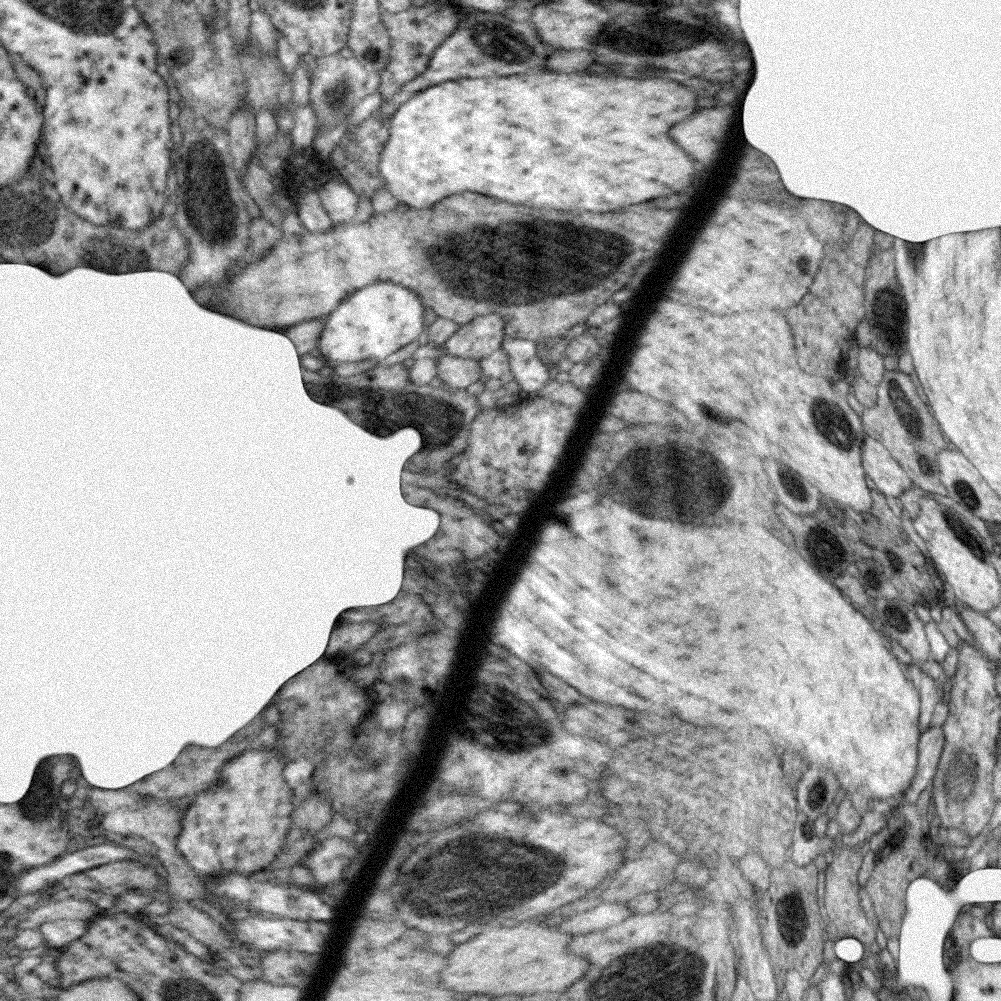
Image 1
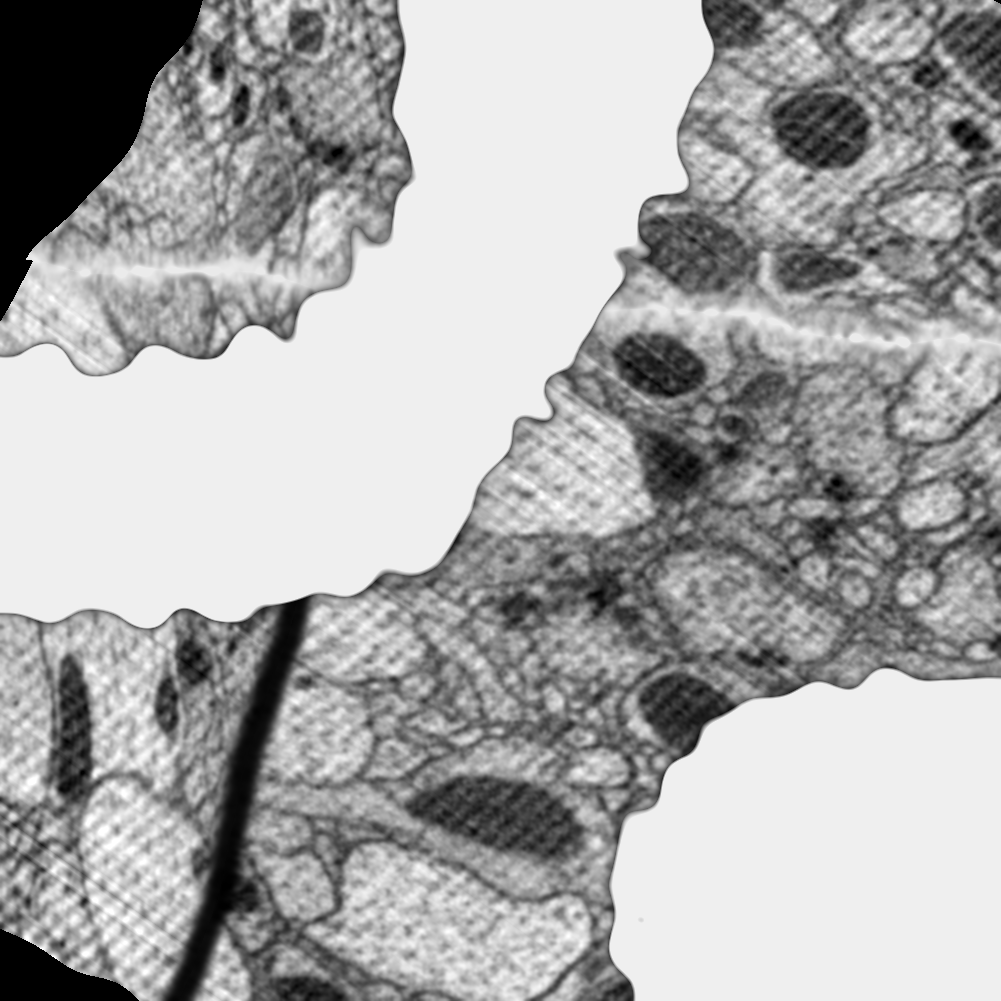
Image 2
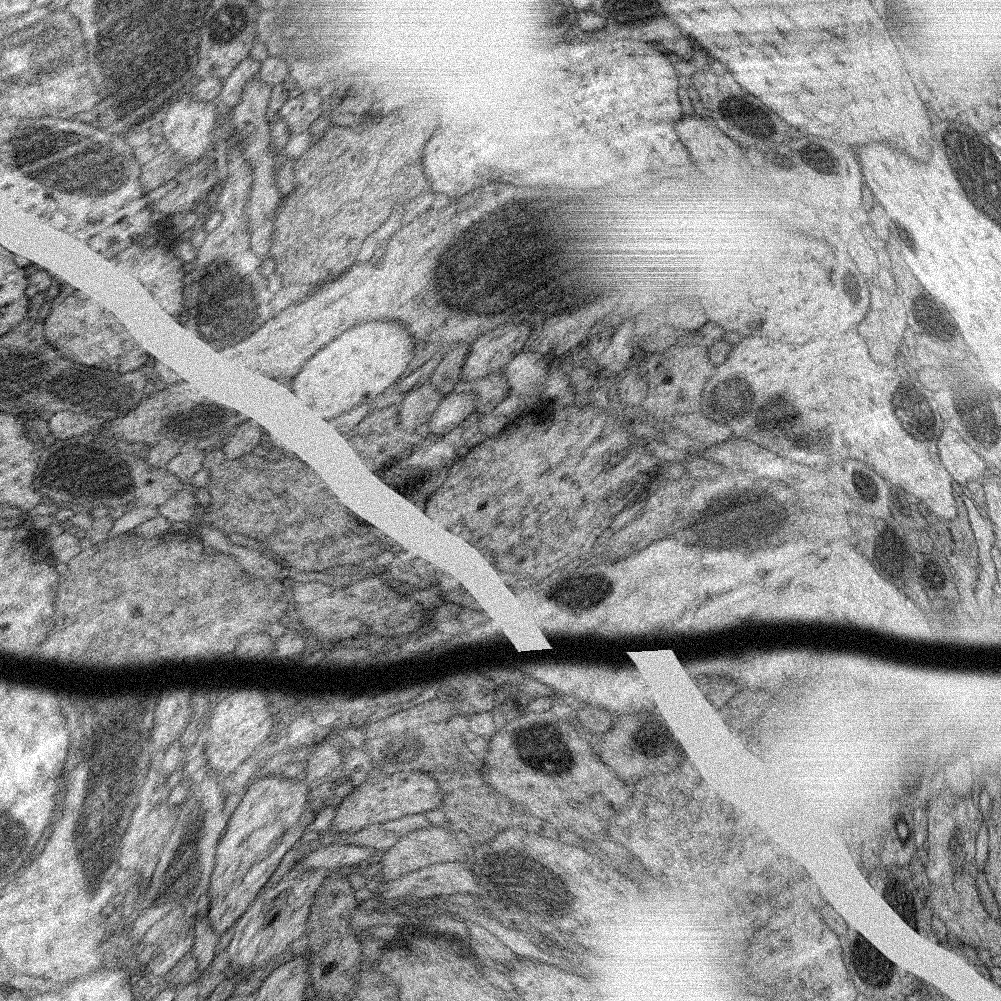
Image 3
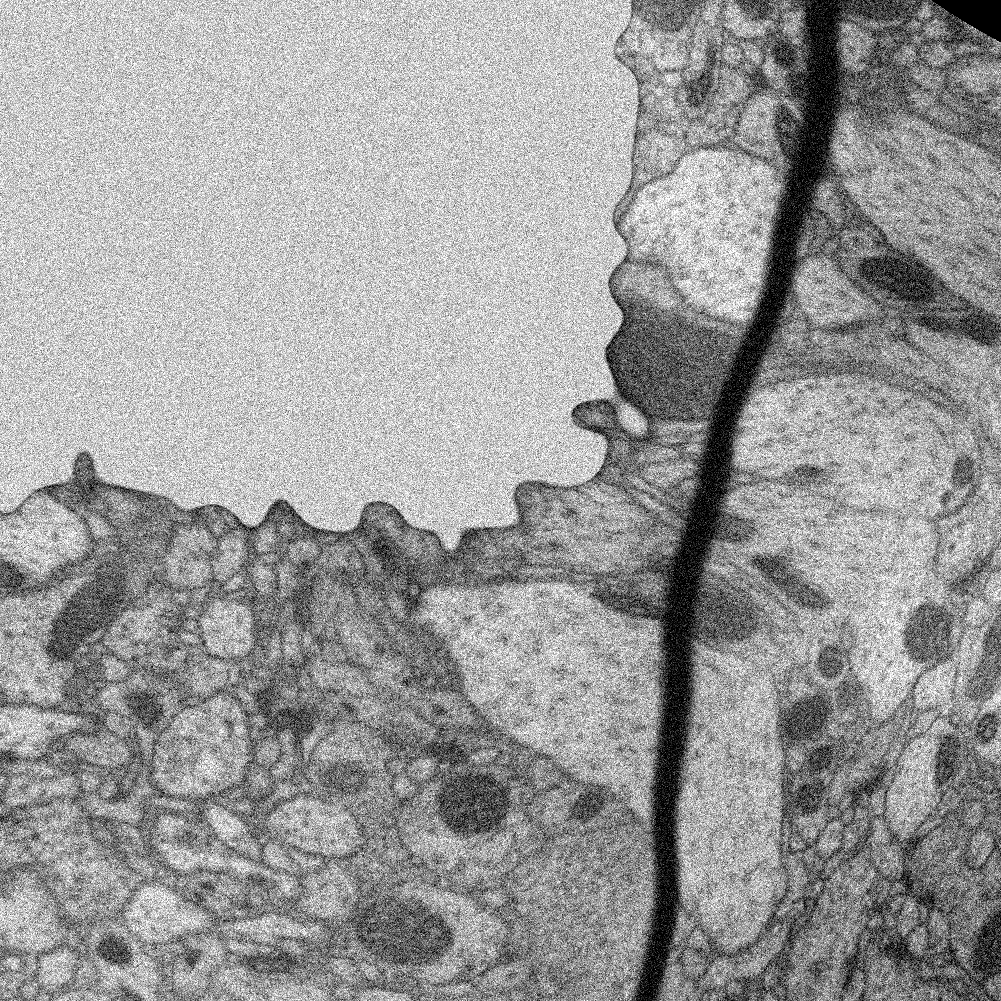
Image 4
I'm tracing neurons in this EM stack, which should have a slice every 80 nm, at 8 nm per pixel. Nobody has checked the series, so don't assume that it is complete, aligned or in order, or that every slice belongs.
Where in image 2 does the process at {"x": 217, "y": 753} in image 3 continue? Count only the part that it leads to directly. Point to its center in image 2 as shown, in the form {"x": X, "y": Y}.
{"x": 931, "y": 505}

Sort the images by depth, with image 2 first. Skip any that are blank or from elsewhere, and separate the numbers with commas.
2, 1, 4, 3

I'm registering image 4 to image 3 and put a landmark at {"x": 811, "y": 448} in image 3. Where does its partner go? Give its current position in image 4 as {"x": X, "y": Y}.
{"x": 798, "y": 598}

